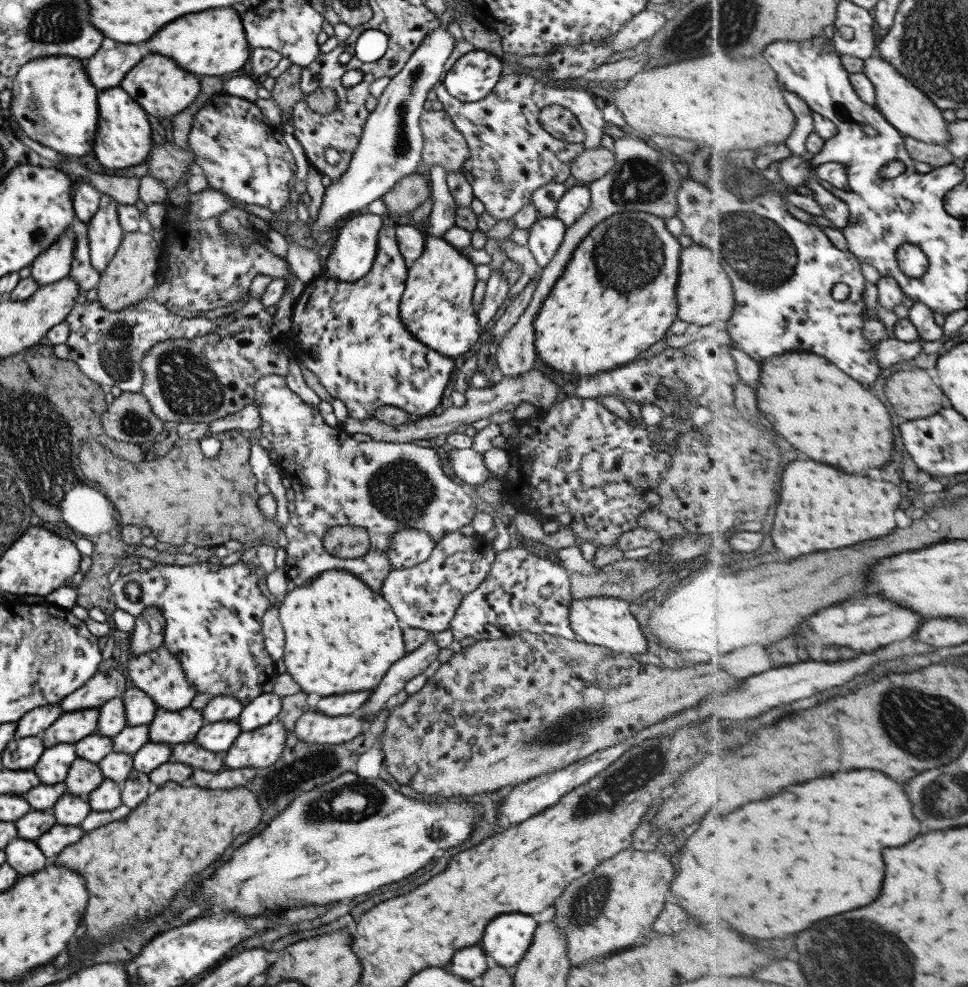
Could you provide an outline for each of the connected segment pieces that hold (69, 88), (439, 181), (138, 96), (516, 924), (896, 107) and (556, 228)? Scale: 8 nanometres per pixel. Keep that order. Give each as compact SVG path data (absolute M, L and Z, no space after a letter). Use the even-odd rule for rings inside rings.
M68 56L31 59L19 66L9 89L10 114L30 140L70 159L85 156L91 150L97 126L98 90L89 82L83 60Z
M431 166L429 181L431 183L431 213L427 217L425 234L442 237L444 232L454 226L456 205L447 191L446 171L441 166Z
M151 54L145 56L141 62L131 67L123 79L119 81L119 88L123 92L127 92L135 104L139 104L151 119L167 118L170 120L175 114L183 112L191 102L195 102L195 98L199 96L199 80L187 72L183 72L181 68L177 68L169 58Z
M501 914L483 932L481 950L491 956L491 964L513 968L531 944L536 923L528 914Z
M871 57L864 61L863 73L873 81L876 88L877 108L895 126L895 129L906 138L912 137L920 142L947 146L952 140L952 135L949 122L943 114L944 110L939 108L928 94L919 90L919 87L915 86L914 82L911 82L911 79L908 79L891 62L887 62L882 57Z
M557 217L537 218L527 232L527 247L537 265L544 268L557 252L566 226Z

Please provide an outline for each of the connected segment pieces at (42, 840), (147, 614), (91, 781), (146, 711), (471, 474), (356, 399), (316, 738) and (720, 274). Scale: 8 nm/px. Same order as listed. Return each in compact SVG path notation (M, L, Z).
M55 824L36 838L35 844L41 850L41 854L49 861L59 854L63 848L75 844L84 832L79 826L65 826L65 824Z
M147 609L134 618L134 628L130 633L129 651L133 657L148 654L163 643L165 622L158 609Z
M75 758L67 769L64 784L67 793L86 799L89 792L95 790L103 779L97 764L89 762L89 760Z
M129 688L122 694L127 726L148 725L155 714L157 706L147 694L137 688Z
M452 448L447 452L451 475L455 475L461 482L467 484L483 484L485 480L495 476L483 465L482 455L473 452L471 448Z
M383 226L377 233L375 258L371 269L355 283L336 283L319 275L305 284L295 299L289 330L295 338L294 357L317 376L327 394L345 404L348 419L372 418L379 406L395 406L409 415L430 416L437 412L443 388L455 366L450 357L427 348L405 330L399 320L399 299L404 289L407 266L396 243L394 228Z
M314 709L300 714L293 732L300 744L341 744L361 732L363 716L325 716Z
M691 244L679 252L676 318L682 327L707 326L713 322L727 324L735 312L734 288L723 268L723 256L713 256L708 248Z

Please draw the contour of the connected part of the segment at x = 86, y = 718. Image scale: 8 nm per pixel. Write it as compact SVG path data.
M98 708L75 710L62 713L42 733L42 746L50 748L62 743L71 743L81 740L95 732L97 728Z

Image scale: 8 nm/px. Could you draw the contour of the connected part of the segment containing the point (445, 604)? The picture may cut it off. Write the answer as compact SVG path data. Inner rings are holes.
M459 531L444 534L429 557L406 569L391 569L377 592L387 601L400 625L426 630L431 634L448 629L461 599L477 588L495 558L491 542L465 536Z

